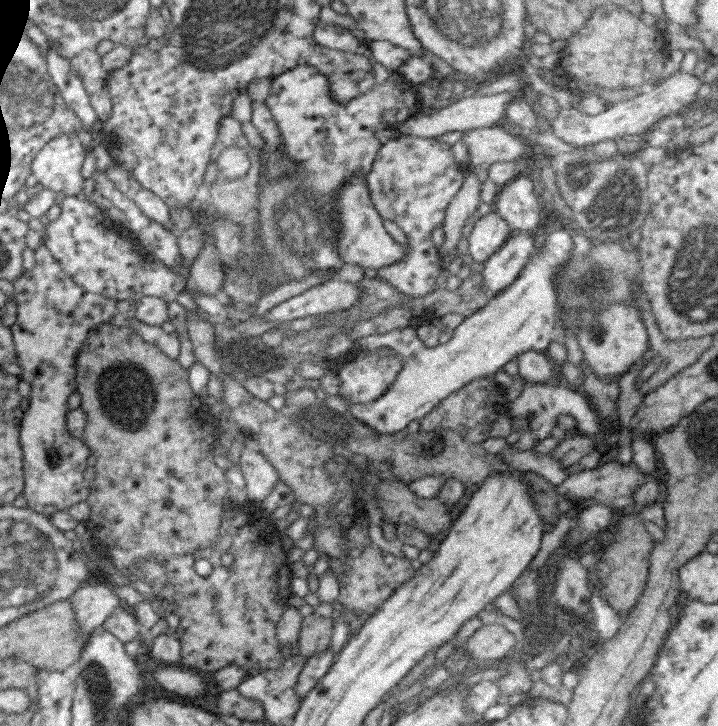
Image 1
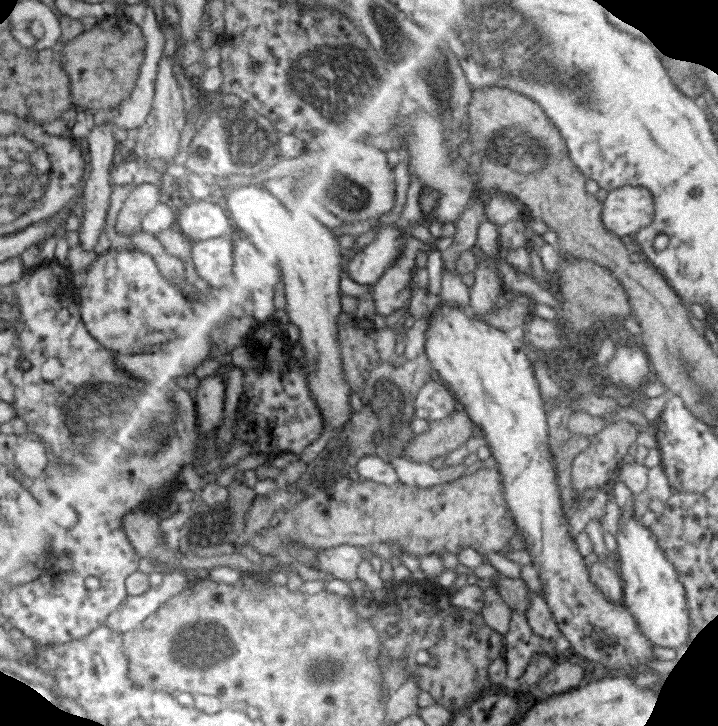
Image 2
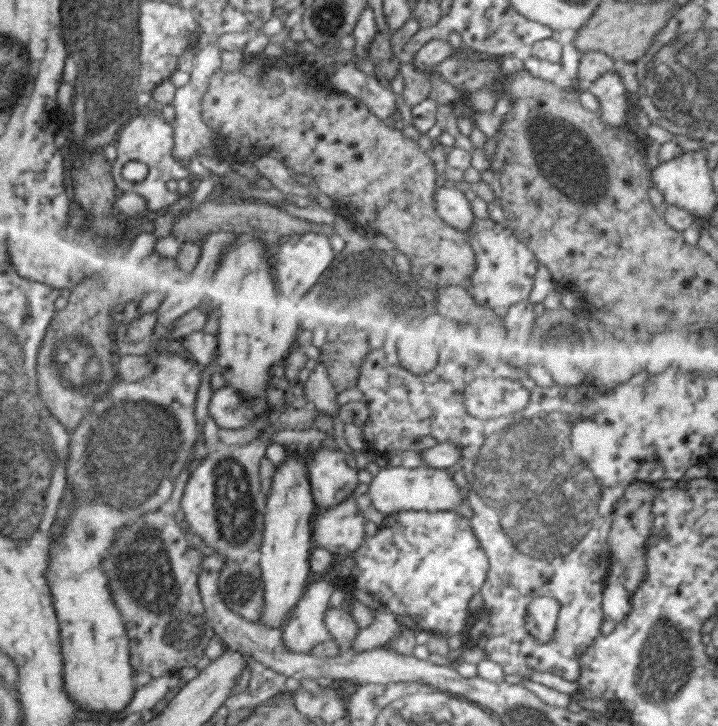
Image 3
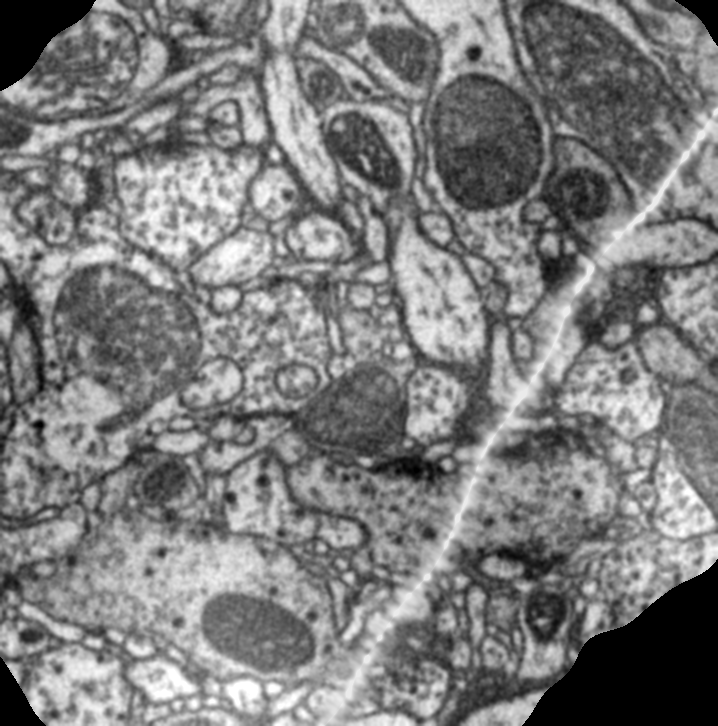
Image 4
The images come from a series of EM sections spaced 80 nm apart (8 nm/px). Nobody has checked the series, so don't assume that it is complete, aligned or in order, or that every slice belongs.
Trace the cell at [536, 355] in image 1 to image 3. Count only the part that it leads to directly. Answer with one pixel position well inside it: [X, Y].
[229, 409]

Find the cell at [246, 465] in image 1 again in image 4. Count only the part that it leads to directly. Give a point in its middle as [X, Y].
[338, 534]

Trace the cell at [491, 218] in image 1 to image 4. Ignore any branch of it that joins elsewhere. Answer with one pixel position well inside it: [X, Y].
[276, 192]

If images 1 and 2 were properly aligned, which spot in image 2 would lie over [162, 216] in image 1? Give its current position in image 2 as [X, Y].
[55, 531]

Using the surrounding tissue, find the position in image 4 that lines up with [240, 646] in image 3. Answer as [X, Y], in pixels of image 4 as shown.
[290, 38]

